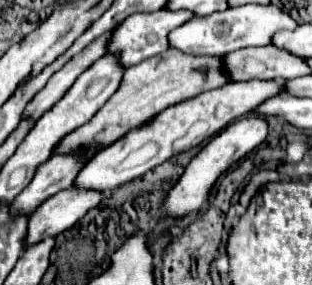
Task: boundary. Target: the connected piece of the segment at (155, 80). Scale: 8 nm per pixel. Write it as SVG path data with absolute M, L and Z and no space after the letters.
M168 49L128 69L124 73L120 89L106 101L106 105L88 123L68 133L60 141L60 145L56 145L52 155L76 153L90 161L100 149L116 143L120 137L124 137L124 133L144 125L144 121L150 121L152 117L156 117L156 113L178 105L180 101L188 101L204 91L224 87L228 83L232 81L228 81L228 75L224 73L224 57L196 57L178 53L176 49Z

